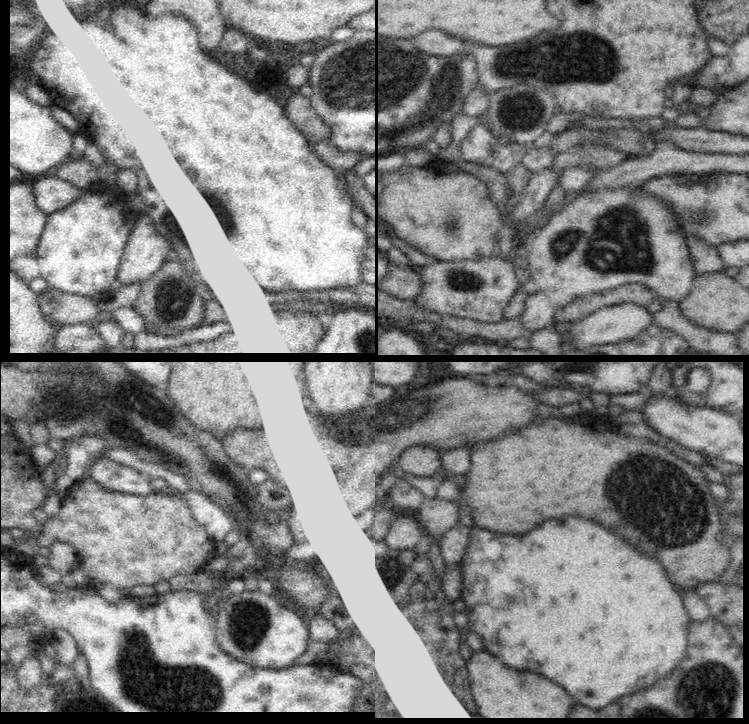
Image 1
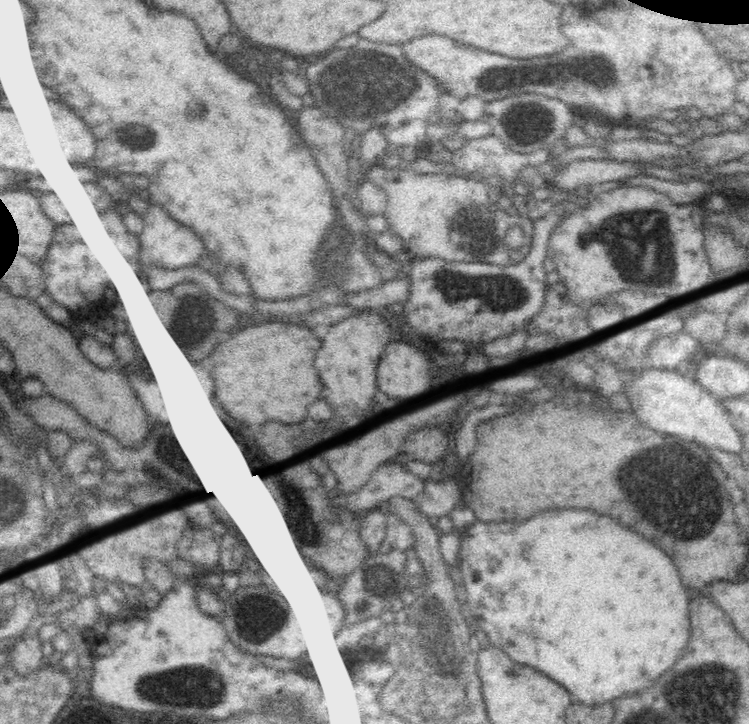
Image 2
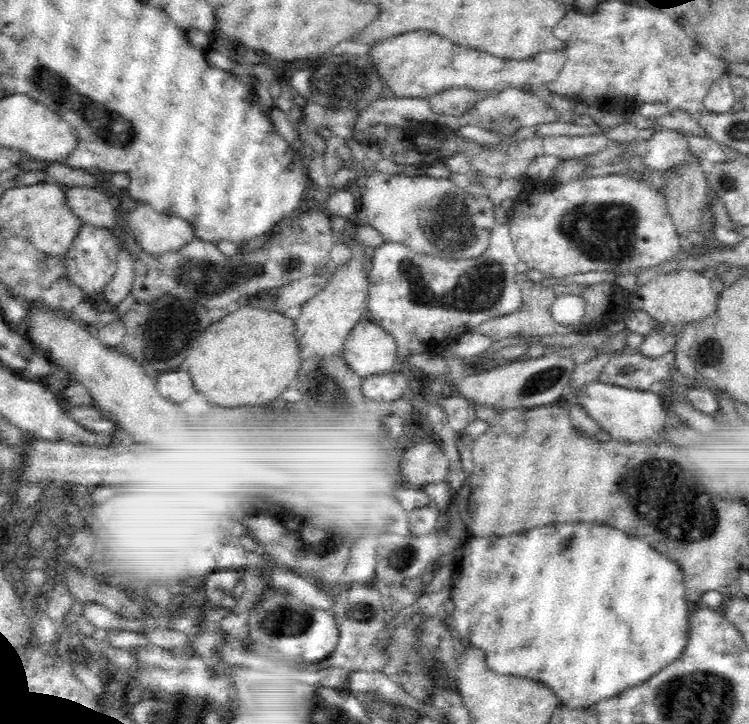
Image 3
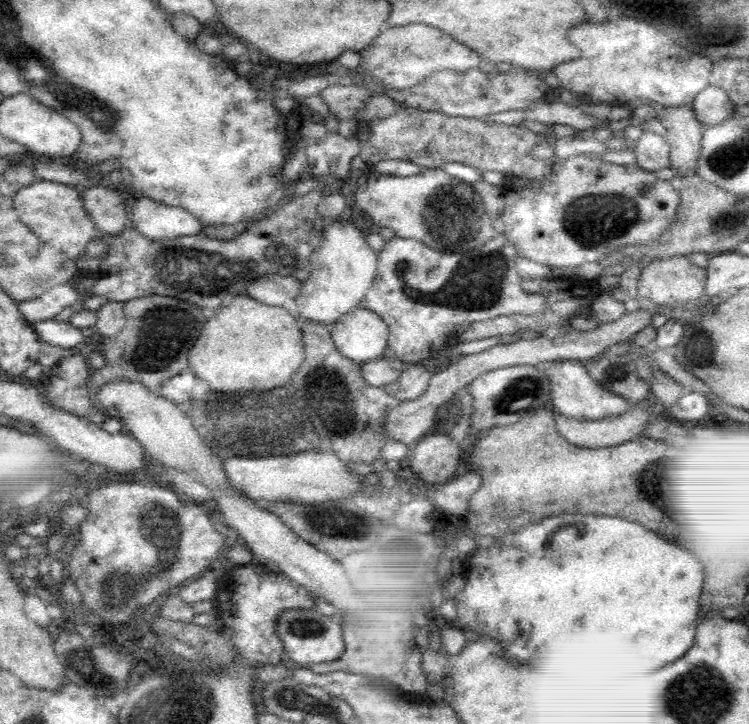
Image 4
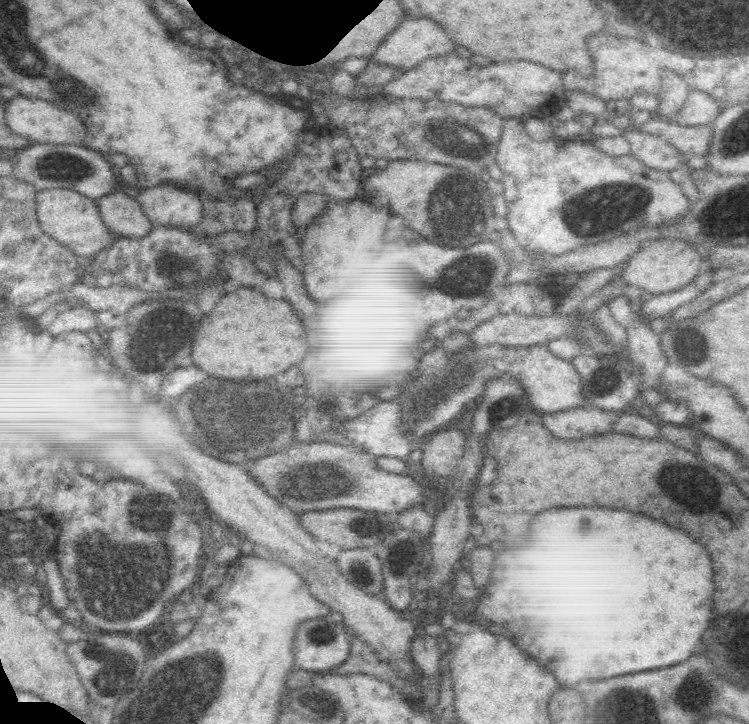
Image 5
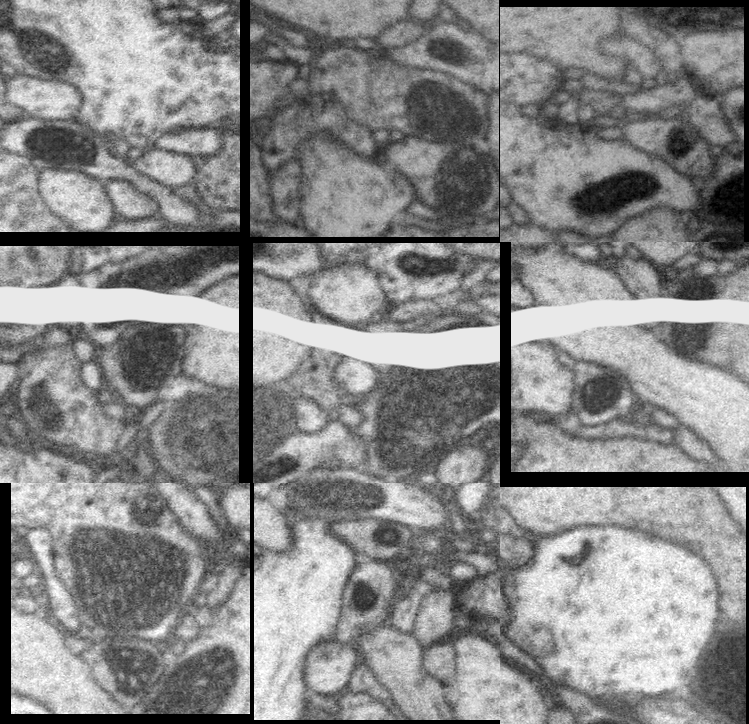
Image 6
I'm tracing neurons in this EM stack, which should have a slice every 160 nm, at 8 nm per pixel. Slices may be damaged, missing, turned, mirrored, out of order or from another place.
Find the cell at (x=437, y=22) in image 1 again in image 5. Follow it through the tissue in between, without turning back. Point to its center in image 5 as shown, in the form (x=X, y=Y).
(x=504, y=14)

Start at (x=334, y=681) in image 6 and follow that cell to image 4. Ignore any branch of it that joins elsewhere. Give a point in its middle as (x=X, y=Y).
(x=309, y=638)

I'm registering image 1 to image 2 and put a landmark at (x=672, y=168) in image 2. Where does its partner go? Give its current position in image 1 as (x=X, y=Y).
(x=657, y=151)

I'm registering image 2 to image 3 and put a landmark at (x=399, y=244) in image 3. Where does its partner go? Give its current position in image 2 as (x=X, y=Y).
(x=426, y=245)

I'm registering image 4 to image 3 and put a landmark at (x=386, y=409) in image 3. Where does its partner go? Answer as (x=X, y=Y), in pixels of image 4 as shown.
(x=386, y=409)

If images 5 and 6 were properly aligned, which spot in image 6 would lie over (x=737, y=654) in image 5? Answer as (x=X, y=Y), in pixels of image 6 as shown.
(x=733, y=683)

